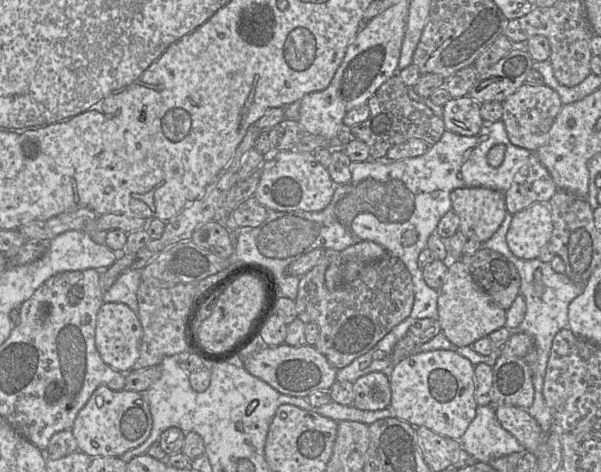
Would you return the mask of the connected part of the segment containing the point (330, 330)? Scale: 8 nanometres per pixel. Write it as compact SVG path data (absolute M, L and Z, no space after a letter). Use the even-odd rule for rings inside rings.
M324 252L317 264L300 278L295 304L298 319L304 324L315 323L319 327L319 335L313 346L331 366L339 370L371 350L393 327L410 315L414 303L414 286L404 263L386 254L377 261L367 263L353 281L330 291L325 286L325 272L329 264L330 253Z

